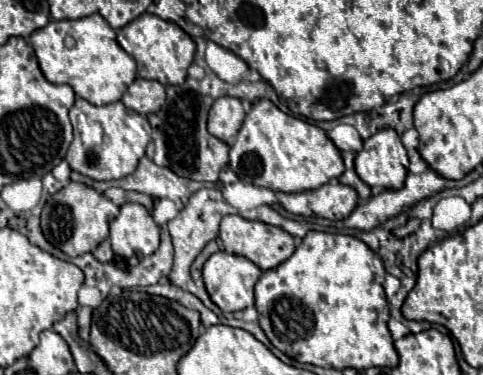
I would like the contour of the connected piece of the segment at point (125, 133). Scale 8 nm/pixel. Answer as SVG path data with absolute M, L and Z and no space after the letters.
M76 98L74 106L70 110L72 124L78 124L78 120L84 116L102 126L104 138L102 138L102 144L86 148L80 140L78 128L74 126L74 140L72 140L68 154L66 154L66 162L70 164L70 168L84 174L84 176L94 178L94 180L116 180L116 178L124 178L124 176L132 174L132 170L136 170L136 166L138 166L138 160L144 156L146 146L150 142L150 134L152 134L152 128L148 124L146 116L140 116L140 114L128 110L122 102L94 106L94 104L86 102L84 98Z

